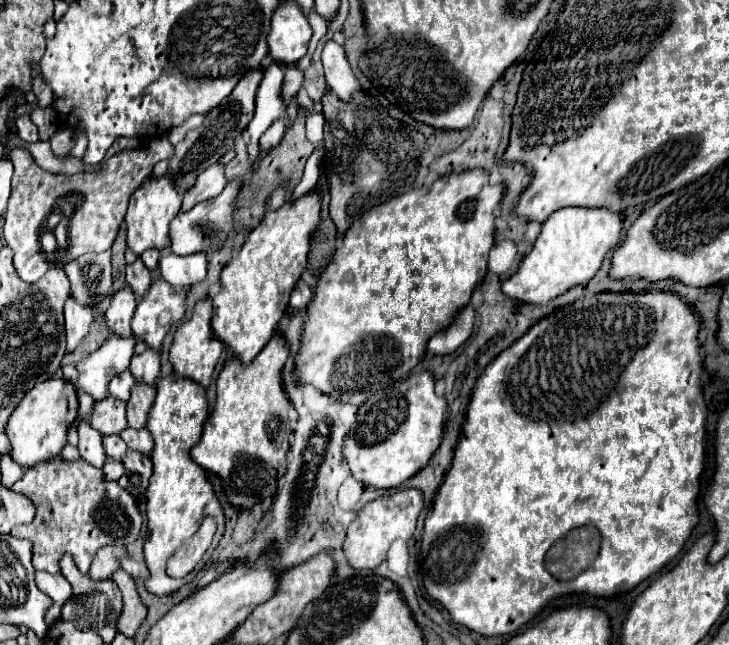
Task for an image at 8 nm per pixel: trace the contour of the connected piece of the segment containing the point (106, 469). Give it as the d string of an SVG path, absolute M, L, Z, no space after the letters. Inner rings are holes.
M108 459L108 461L104 463L104 467L102 467L102 477L104 477L106 481L118 481L122 473L124 473L124 467L122 467L122 463L116 461L116 459Z

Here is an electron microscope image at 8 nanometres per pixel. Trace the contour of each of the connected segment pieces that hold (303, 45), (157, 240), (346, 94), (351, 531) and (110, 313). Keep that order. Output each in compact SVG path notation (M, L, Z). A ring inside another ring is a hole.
M282 1L282 5L278 5L272 15L272 25L268 33L272 59L286 65L296 63L306 55L310 37L312 27L296 1Z
M162 175L162 177L150 177L132 193L128 213L126 213L126 225L128 225L128 247L136 253L142 255L146 249L156 247L156 249L170 249L170 221L180 213L180 203L182 197L176 193L176 185L172 185L172 177Z
M328 41L322 49L322 65L328 89L332 89L342 101L350 101L352 93L358 91L360 85L344 55L344 47L336 41Z
M402 489L402 491L390 491L370 503L366 503L356 519L348 525L346 529L346 539L344 539L344 555L348 559L348 565L356 571L360 569L374 569L378 567L390 545L396 539L408 541L416 529L418 515L422 511L422 493L418 489Z
M124 285L120 291L114 293L112 303L106 311L106 321L108 321L108 327L114 335L128 337L132 333L130 321L132 321L136 303L138 303L136 295L132 293L132 289L128 289L128 285Z

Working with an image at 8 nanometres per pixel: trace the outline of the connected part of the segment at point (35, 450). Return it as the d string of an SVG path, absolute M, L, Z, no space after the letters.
M46 379L32 387L20 405L8 417L6 435L10 439L10 455L22 467L34 467L40 461L48 461L62 453L68 443L68 429L72 421L78 417L78 397L76 389L70 381L62 379Z

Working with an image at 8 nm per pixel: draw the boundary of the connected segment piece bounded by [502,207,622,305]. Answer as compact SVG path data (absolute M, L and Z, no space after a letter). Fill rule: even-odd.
M558 209L544 221L532 251L522 259L518 273L502 283L502 293L518 303L548 305L570 287L586 285L600 269L604 255L618 247L622 215L610 209Z

